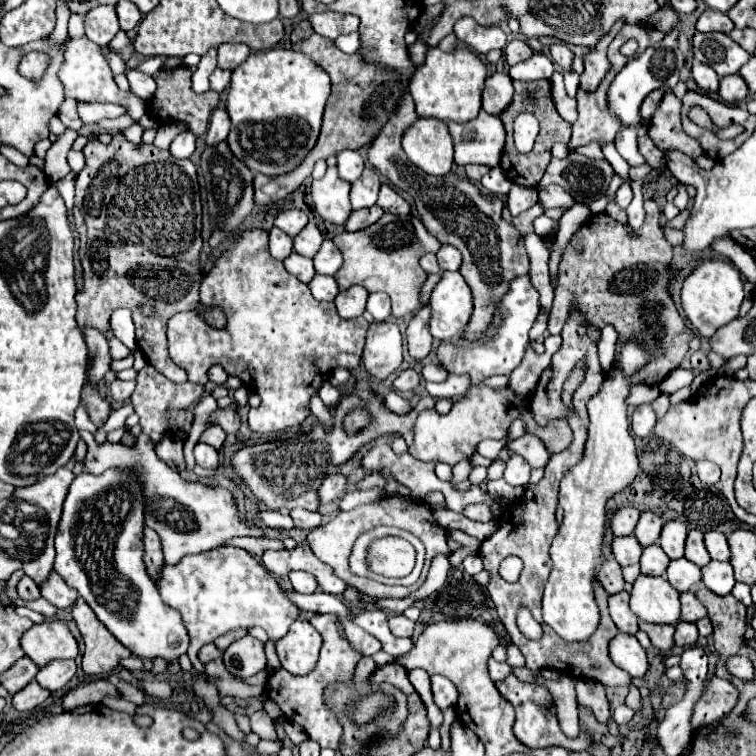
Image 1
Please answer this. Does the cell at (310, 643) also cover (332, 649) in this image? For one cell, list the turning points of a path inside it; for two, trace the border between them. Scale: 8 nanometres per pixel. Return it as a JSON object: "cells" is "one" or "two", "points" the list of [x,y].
{"cells":"two","points":[[281,667],[294,675],[307,675],[317,667],[322,638],[309,622]]}

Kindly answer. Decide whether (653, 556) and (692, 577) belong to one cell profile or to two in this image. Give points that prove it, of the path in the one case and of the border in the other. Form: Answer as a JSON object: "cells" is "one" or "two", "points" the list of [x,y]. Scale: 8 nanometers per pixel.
{"cells":"two","points":[[665,576],[667,568],[671,563],[671,560]]}

